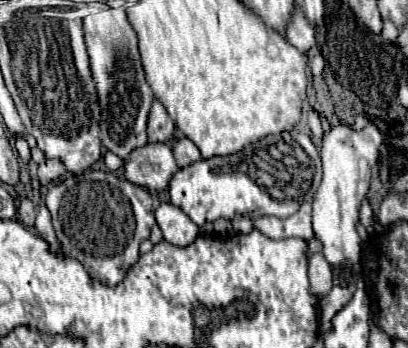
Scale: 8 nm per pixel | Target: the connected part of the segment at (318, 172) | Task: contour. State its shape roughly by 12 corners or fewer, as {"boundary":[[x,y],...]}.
{"boundary":[[282,135],[180,169],[170,201],[196,225],[290,217],[322,163]]}

